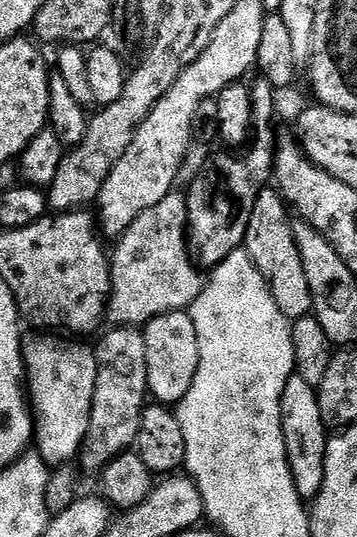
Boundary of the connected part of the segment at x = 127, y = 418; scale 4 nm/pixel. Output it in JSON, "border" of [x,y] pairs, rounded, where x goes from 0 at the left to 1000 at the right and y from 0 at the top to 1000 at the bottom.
{"border":[[[311,607],[303,613],[280,629],[277,641],[263,642],[272,711],[249,771],[249,801],[238,808],[216,851],[218,870],[232,870],[258,883],[286,879],[303,858],[375,829],[395,793],[401,764],[417,745],[412,661],[398,616],[387,609],[342,607]]]}

